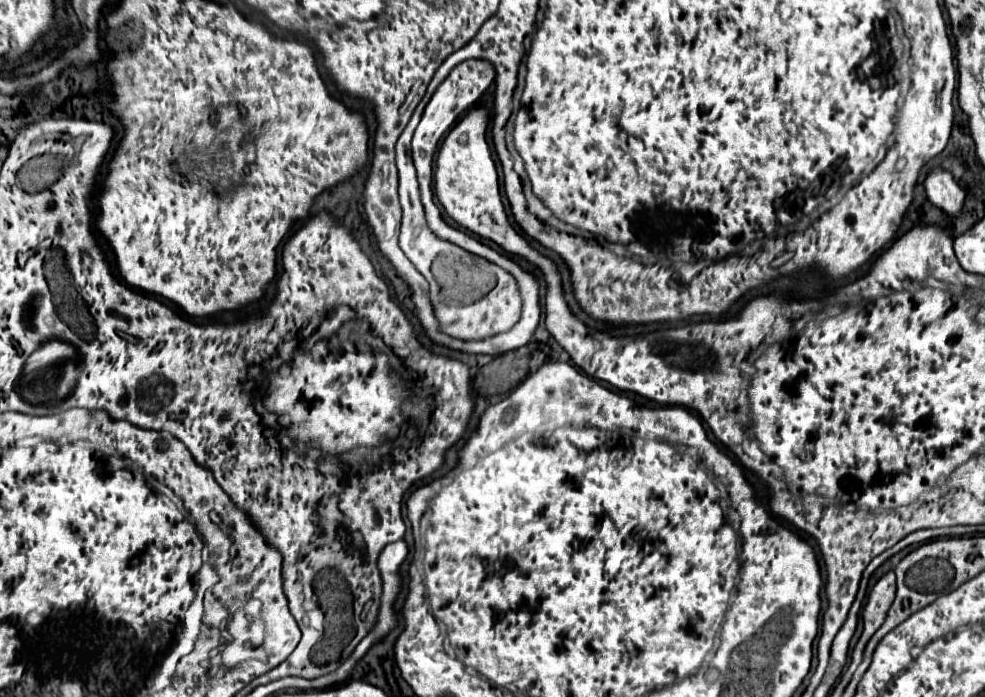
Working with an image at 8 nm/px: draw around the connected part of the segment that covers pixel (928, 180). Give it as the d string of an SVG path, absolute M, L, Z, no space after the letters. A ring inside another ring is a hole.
M933 167L927 173L923 187L927 191L927 199L935 207L943 209L949 215L957 215L961 211L963 201L965 201L965 191L953 181L949 171L945 171L941 167Z

